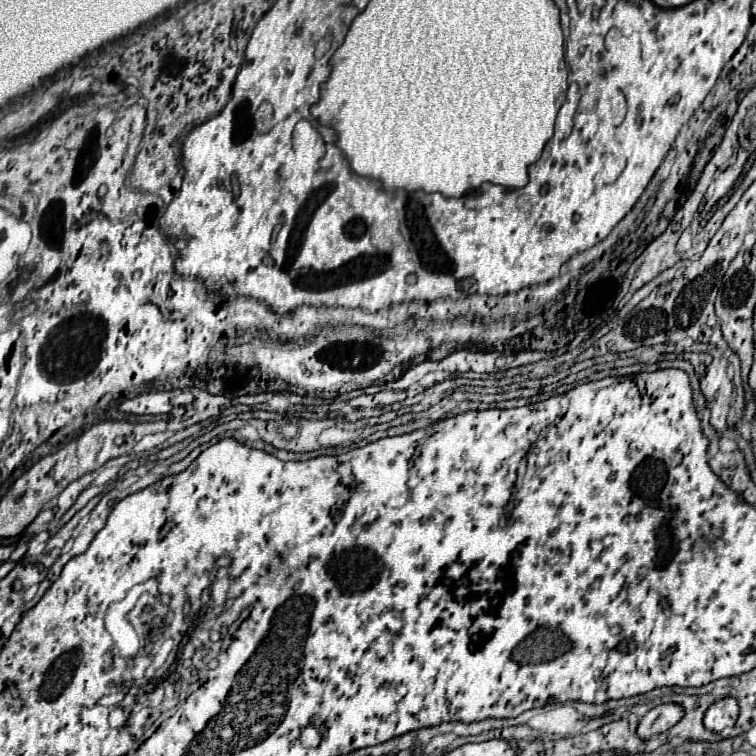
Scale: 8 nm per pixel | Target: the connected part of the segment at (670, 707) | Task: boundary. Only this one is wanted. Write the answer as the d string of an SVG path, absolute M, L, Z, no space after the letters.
M660 704L656 708L652 708L638 724L636 734L642 740L652 738L654 734L662 734L668 728L672 728L680 718L684 716L684 708L680 708L678 704Z

